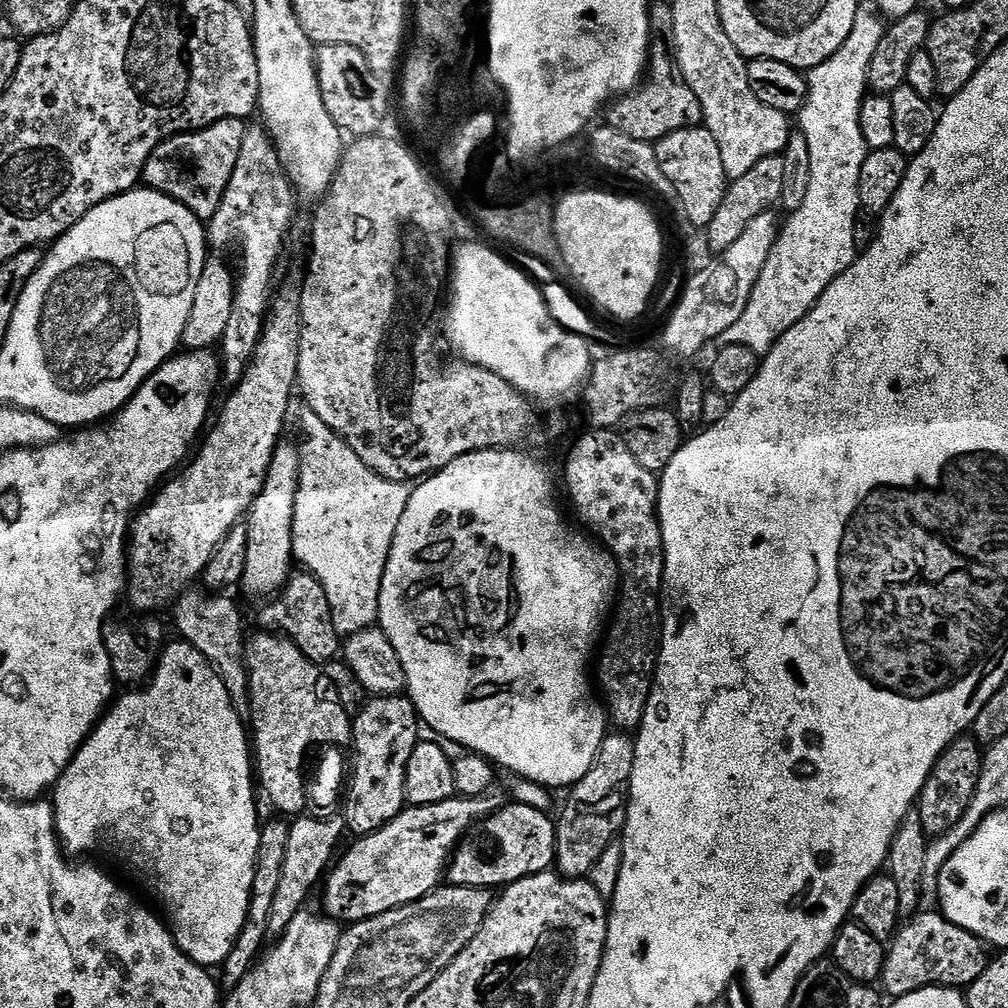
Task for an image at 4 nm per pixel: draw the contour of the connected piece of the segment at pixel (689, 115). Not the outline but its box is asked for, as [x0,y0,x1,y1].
[607,3,704,145]

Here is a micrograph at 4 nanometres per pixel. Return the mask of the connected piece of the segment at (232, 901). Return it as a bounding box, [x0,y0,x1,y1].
[50,642,262,966]

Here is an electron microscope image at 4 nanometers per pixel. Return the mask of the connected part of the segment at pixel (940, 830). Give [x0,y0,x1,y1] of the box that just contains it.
[918,734,983,838]

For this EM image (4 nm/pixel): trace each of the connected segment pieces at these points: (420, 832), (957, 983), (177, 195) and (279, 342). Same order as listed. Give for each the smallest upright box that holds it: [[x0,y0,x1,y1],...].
[[323,794,502,922],[882,911,989,997],[143,120,245,222],[126,298,300,613]]

